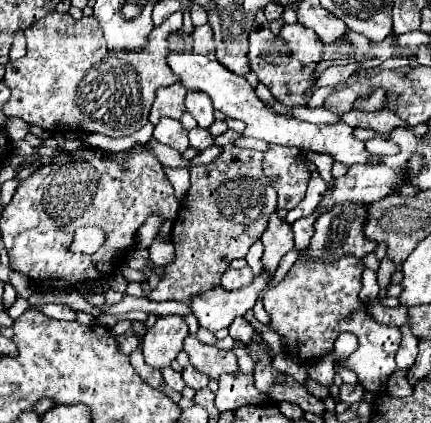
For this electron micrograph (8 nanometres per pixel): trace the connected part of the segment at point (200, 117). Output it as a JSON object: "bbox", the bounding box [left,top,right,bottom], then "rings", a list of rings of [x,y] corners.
{"bbox":[185,90,213,128],"rings":[[[187,90],[185,94],[185,110],[197,120],[201,128],[209,128],[213,124],[213,104],[209,102],[207,94],[199,90]]]}

